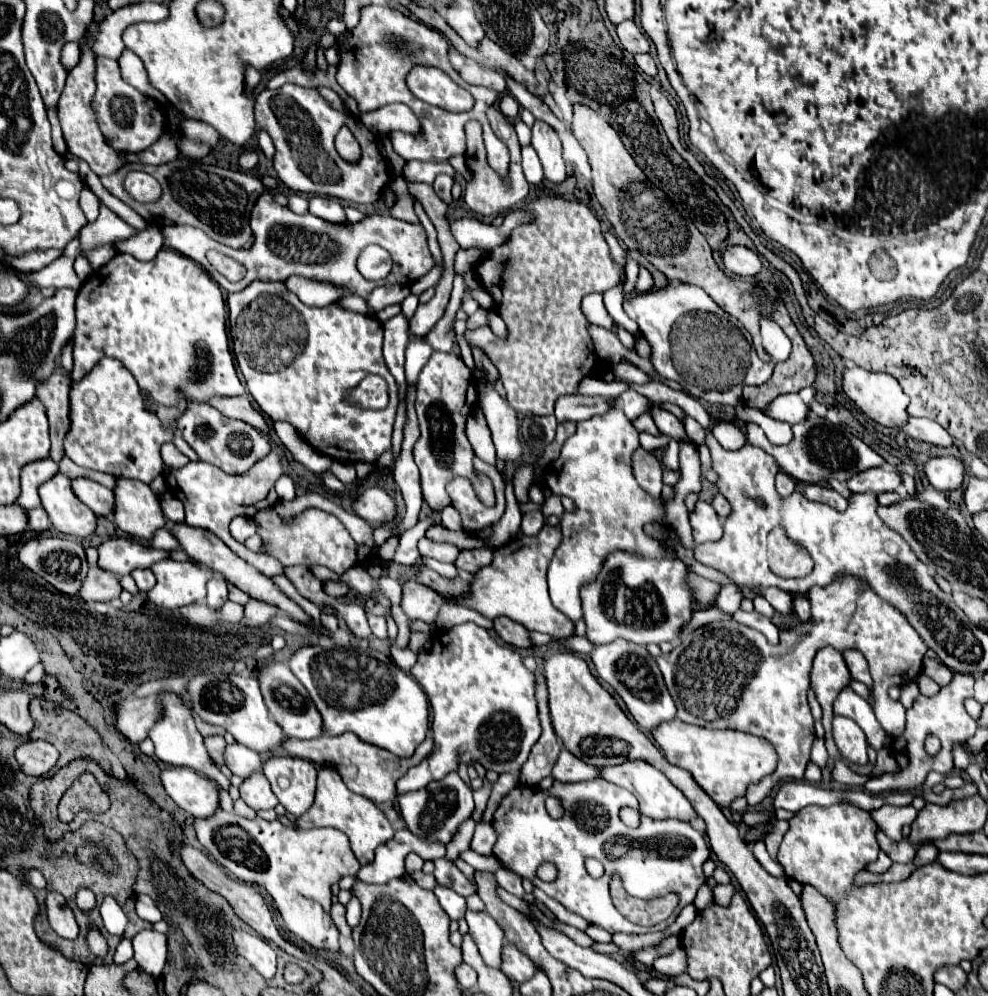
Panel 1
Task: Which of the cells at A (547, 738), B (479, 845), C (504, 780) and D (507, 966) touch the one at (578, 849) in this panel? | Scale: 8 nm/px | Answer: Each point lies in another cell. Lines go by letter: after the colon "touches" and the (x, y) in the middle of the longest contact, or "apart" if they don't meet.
A: touches (528, 785)
B: touches (496, 834)
C: touches (501, 802)
D: apart

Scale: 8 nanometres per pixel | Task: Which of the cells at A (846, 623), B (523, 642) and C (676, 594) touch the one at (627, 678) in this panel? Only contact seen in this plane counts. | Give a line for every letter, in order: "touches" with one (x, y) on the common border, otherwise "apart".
A: touches (666, 687)
B: apart
C: touches (623, 639)

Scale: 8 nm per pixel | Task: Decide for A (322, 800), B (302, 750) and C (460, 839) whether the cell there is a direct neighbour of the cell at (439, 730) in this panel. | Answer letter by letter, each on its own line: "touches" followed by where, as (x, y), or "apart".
A: apart
B: touches (417, 764)
C: apart

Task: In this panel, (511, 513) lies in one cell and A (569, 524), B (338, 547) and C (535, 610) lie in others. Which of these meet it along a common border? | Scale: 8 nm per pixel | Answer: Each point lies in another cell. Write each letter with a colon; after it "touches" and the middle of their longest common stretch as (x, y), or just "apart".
A: apart
B: apart
C: touches (506, 542)

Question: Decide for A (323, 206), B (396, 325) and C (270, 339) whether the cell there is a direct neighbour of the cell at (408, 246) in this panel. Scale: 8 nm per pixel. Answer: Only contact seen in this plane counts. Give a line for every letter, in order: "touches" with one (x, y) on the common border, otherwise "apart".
A: touches (326, 220)
B: apart
C: touches (255, 280)

